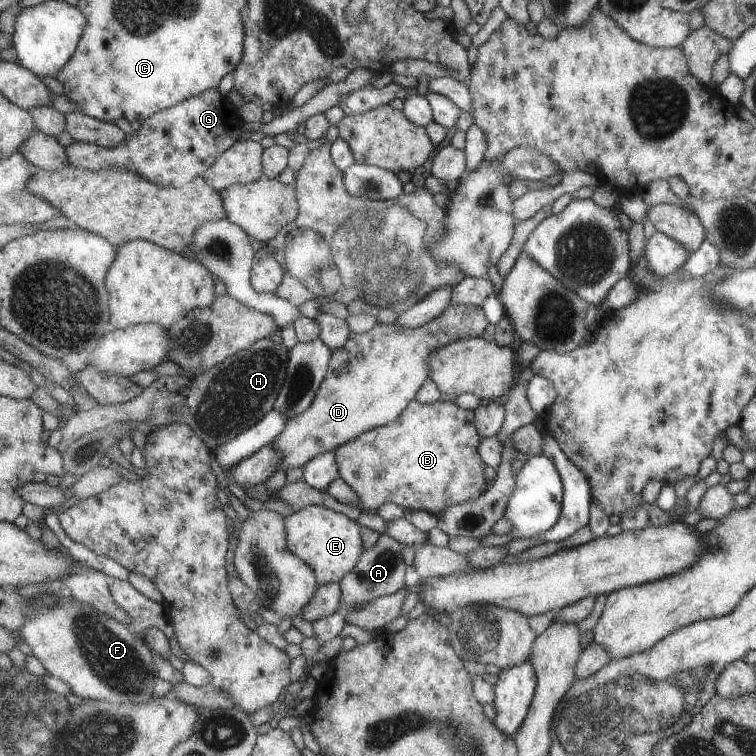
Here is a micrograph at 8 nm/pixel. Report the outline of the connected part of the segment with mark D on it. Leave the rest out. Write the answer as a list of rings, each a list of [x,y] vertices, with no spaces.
[[[450,304],[434,320],[419,327],[404,328],[396,323],[385,325],[377,322],[368,332],[350,332],[346,342],[339,349],[332,350],[328,374],[313,403],[300,415],[289,418],[287,425],[273,440],[275,449],[283,454],[278,470],[286,474],[289,468],[304,468],[316,455],[335,450],[363,432],[396,420],[429,378],[429,356],[454,341],[482,336],[488,324],[481,306]]]

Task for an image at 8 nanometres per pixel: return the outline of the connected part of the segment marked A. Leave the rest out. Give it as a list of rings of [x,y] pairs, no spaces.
[[[384,532],[374,546],[362,551],[357,566],[339,582],[341,601],[346,606],[350,606],[349,610],[364,607],[366,603],[373,602],[374,599],[381,598],[382,595],[391,595],[402,590],[407,567],[402,557],[404,547],[405,545]]]

